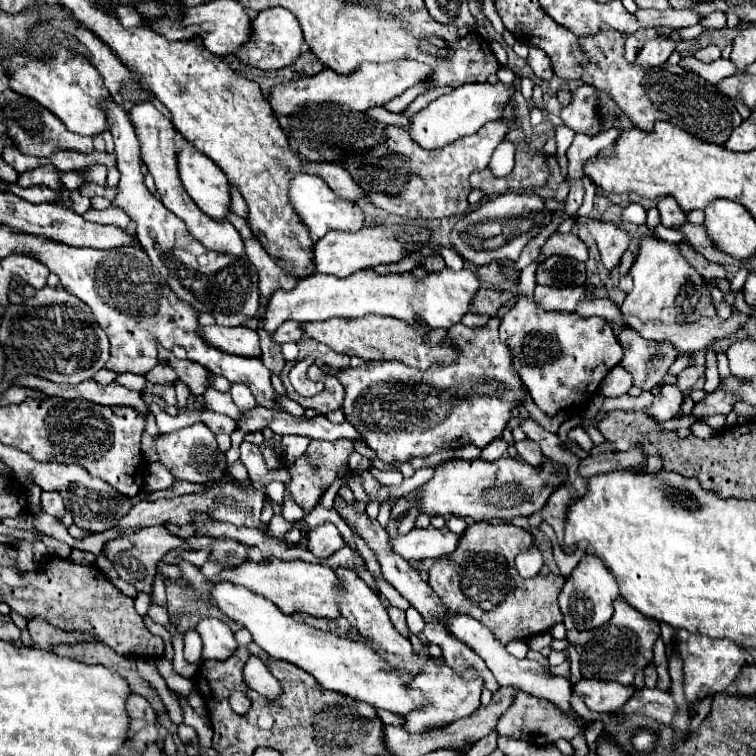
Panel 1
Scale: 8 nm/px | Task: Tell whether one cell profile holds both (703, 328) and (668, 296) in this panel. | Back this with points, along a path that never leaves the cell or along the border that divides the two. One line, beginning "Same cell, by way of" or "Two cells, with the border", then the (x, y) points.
Two cells, with the border (626, 319), (632, 316), (645, 324), (649, 321), (663, 324), (683, 324), (692, 323), (707, 316), (715, 317), (717, 315)

